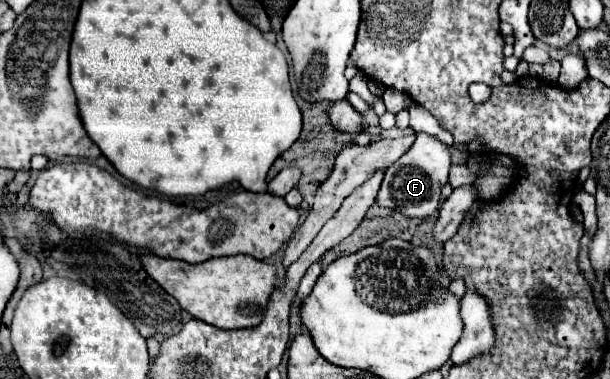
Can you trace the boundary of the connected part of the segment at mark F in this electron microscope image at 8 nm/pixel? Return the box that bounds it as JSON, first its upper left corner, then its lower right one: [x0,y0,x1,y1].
[377,133,453,219]

